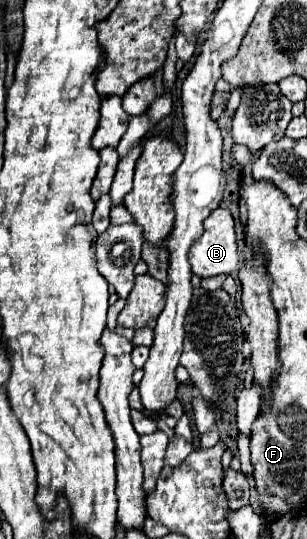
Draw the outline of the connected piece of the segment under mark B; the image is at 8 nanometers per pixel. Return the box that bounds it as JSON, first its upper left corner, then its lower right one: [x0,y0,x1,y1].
[189,208,237,278]

